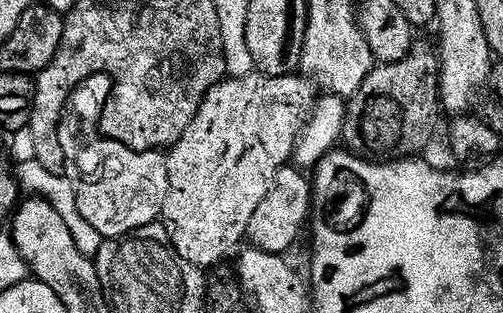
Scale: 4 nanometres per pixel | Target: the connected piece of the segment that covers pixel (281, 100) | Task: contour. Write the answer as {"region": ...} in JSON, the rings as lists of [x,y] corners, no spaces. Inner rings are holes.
{"region":[[[258,71],[241,78],[227,77],[208,91],[199,113],[167,155],[169,192],[159,223],[165,226],[168,246],[180,259],[202,269],[213,269],[242,246],[241,239],[247,236],[255,209],[272,190],[276,174],[292,160],[301,128],[308,122],[318,98],[312,80],[296,74],[271,77]]]}

